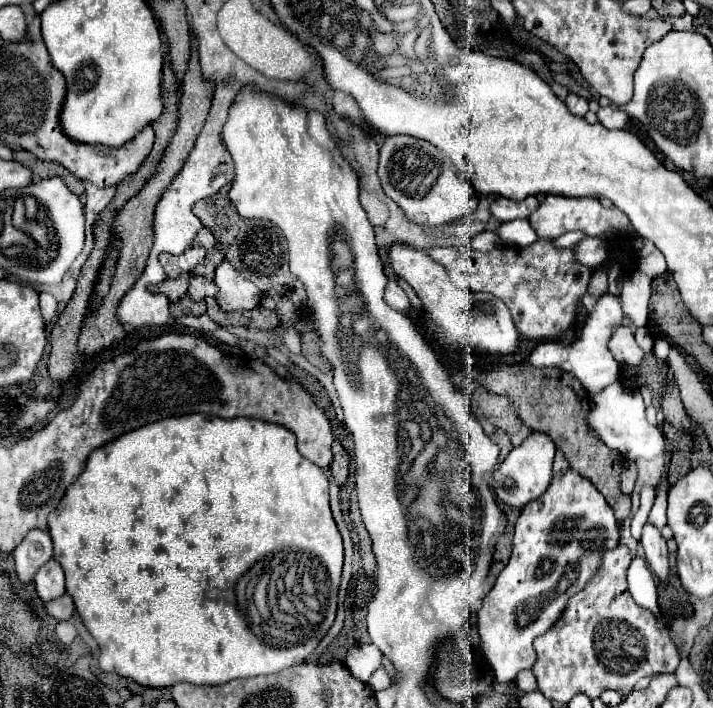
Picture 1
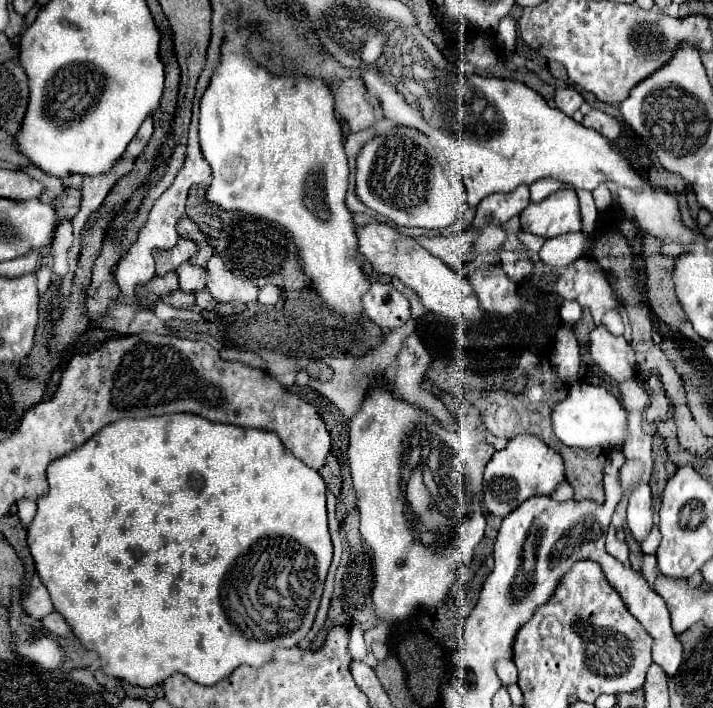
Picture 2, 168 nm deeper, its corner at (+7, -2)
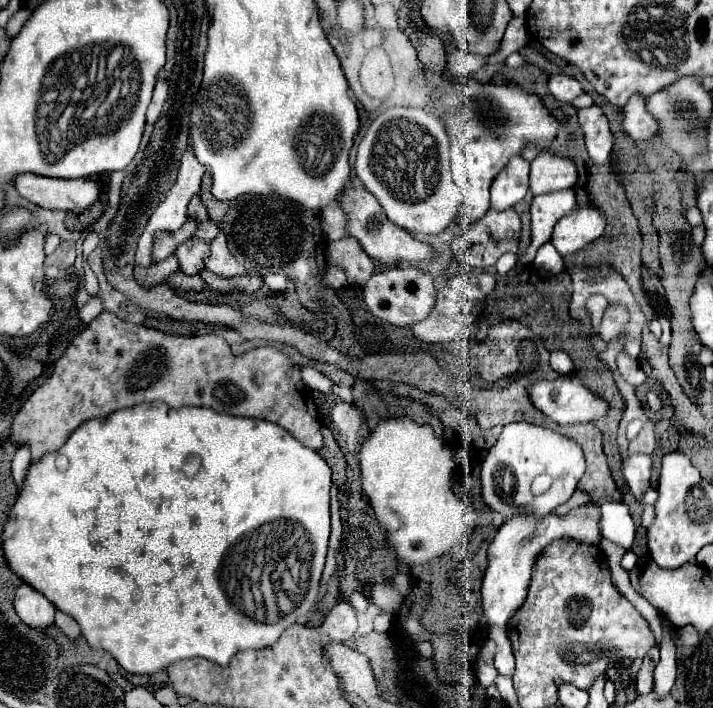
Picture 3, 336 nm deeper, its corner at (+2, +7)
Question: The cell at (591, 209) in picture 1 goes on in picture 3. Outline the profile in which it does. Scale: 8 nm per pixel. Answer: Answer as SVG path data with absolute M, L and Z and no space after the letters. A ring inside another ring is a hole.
M563 189L555 193L545 193L533 197L531 203L531 247L523 255L523 265L533 263L535 251L551 239L555 223L577 209L577 197L573 189Z

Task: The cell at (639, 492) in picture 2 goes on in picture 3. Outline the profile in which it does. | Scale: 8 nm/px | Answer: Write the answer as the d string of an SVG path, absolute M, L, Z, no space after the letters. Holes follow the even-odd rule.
M631 455L623 461L623 475L629 485L629 491L641 503L643 493L651 487L651 457L649 455Z

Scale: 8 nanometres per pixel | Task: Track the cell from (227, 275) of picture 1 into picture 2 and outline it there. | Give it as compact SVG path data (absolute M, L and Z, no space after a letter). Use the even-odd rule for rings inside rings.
M214 254L206 262L206 274L208 274L208 290L218 302L244 302L250 304L258 296L258 288L250 280L236 278L222 262L218 254Z

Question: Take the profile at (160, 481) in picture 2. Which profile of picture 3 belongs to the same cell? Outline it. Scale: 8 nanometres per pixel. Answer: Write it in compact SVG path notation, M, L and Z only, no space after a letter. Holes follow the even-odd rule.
M165 403L137 405L107 415L105 419L83 423L59 451L43 455L41 461L29 467L25 487L19 491L19 499L11 507L11 515L3 529L3 551L9 567L23 577L25 583L41 591L59 611L71 615L79 623L87 643L95 649L101 647L109 651L125 671L155 675L171 663L191 657L203 657L225 667L239 651L257 651L273 645L287 627L295 625L315 607L331 535L329 487L331 469L321 455L301 445L289 431L271 421L231 417L209 407L171 409ZM253 583L273 597L255 599L255 595L249 593Z

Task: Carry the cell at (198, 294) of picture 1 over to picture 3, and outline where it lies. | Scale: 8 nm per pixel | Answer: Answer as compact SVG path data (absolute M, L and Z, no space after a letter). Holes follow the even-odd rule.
M187 239L179 249L177 249L177 259L179 267L185 275L197 275L205 269L205 257L209 255L209 245L199 241L199 239Z

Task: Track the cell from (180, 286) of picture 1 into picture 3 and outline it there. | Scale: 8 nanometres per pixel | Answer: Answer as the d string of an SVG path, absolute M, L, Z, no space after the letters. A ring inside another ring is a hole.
M171 255L161 263L153 263L153 265L143 267L143 269L135 267L135 279L143 287L155 287L155 285L161 285L165 279L169 279L177 271L179 271L177 257Z

